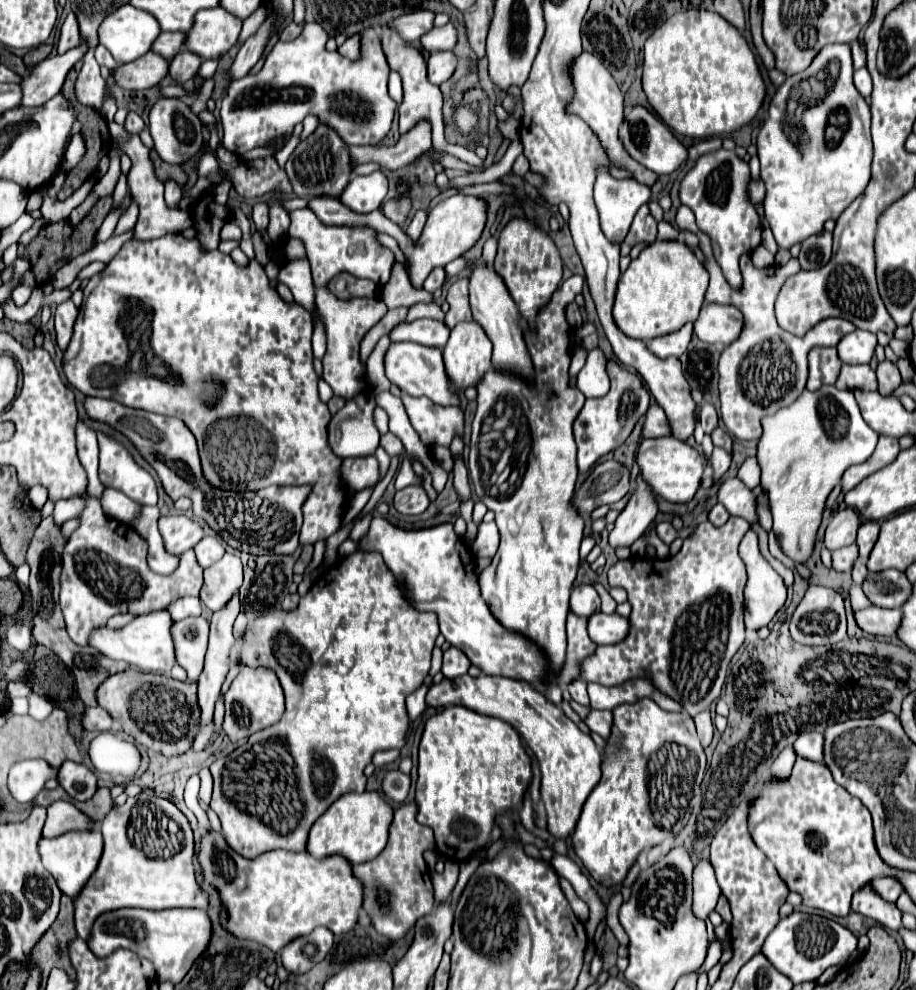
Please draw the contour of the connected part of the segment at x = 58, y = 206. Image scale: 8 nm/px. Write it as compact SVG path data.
M86 181L86 183L84 183L84 185L82 185L74 195L70 195L66 201L54 201L54 199L50 199L50 197L48 197L46 189L42 189L44 203L42 203L40 211L42 211L44 219L46 219L48 223L56 223L56 221L68 219L70 211L72 211L74 207L78 207L78 205L86 199L86 195L88 195L88 191L90 191L90 189L92 189L92 181Z

